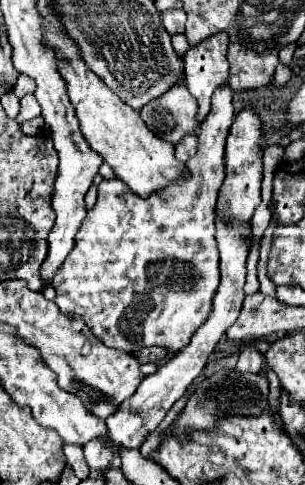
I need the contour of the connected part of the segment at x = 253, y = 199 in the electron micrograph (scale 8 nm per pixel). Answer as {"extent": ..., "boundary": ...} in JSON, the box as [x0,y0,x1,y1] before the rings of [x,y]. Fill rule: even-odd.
{"extent":[106,106,264,448],"boundary":[[[244,106],[230,128],[230,136],[226,142],[226,178],[220,188],[218,204],[216,204],[216,242],[220,250],[220,286],[214,296],[214,308],[208,320],[194,332],[190,344],[174,354],[166,364],[160,364],[158,370],[152,376],[146,376],[142,384],[138,386],[136,394],[130,400],[124,400],[118,410],[106,420],[108,434],[114,442],[126,446],[126,448],[138,448],[150,432],[158,428],[158,424],[164,420],[166,412],[172,408],[176,400],[180,400],[186,392],[186,388],[194,382],[194,378],[202,372],[206,366],[208,354],[216,348],[218,340],[224,336],[224,330],[230,328],[242,308],[244,300],[244,282],[246,282],[246,258],[248,248],[240,234],[240,224],[248,222],[260,204],[260,186],[262,186],[262,144],[264,144],[264,124],[260,120],[260,114]]]}

